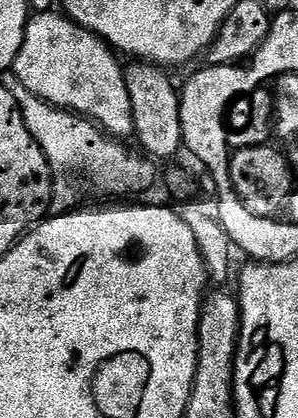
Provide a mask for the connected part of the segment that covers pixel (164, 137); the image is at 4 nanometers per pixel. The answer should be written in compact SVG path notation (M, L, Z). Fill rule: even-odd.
M132 63L124 69L127 90L133 108L134 137L140 140L139 148L157 162L181 152L184 136L180 118L180 93L172 86L165 70L158 65ZM129 65L132 65L129 67ZM160 160L160 161L159 161Z

